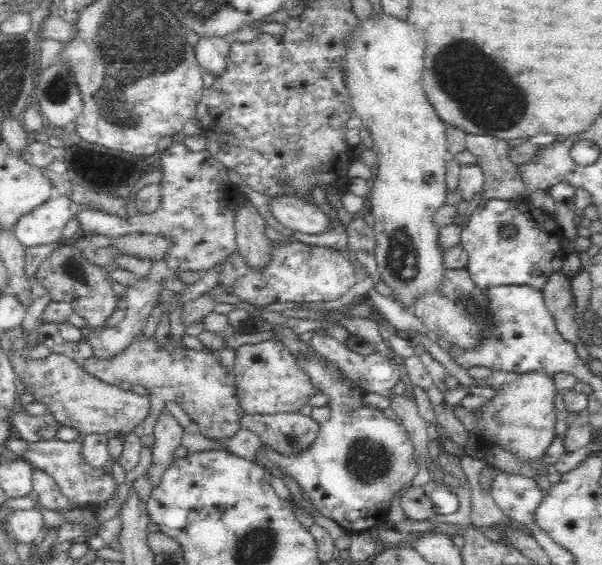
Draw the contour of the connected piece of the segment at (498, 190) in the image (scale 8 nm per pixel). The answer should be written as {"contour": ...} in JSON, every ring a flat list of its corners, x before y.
{"contour":[[466,134,465,147,470,154,476,157,476,165,482,169,484,175,484,186,480,190,480,198,482,201,488,201,493,199,500,200,515,200,516,196,520,196,521,199,529,198,526,184,522,175,518,173,517,165,508,158,508,152,510,152,511,146,508,144,508,140,502,138,495,138,488,134]]}

